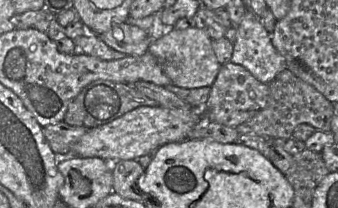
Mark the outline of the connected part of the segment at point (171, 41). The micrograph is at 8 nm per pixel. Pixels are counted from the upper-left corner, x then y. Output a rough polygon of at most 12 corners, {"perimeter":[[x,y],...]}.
{"perimeter":[[196,26],[151,42],[172,84],[211,87],[221,67]]}

